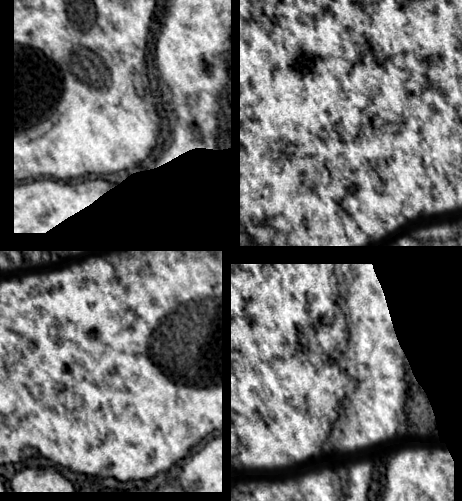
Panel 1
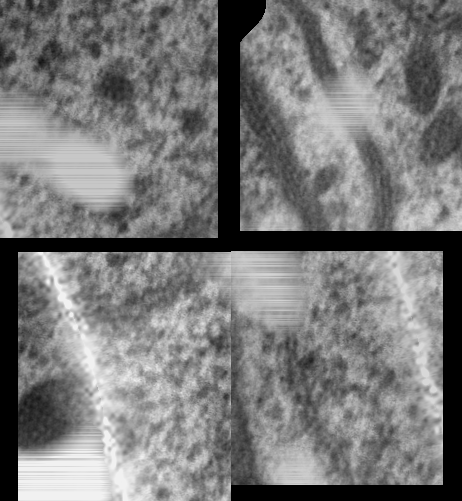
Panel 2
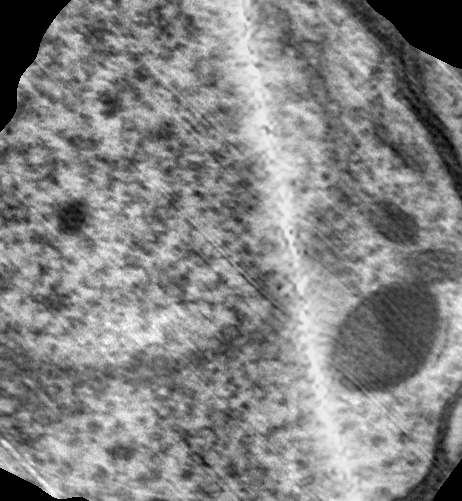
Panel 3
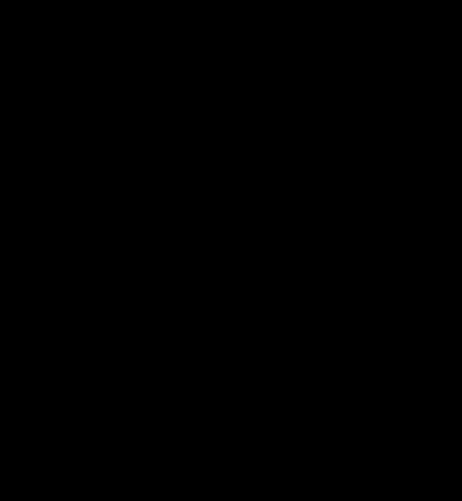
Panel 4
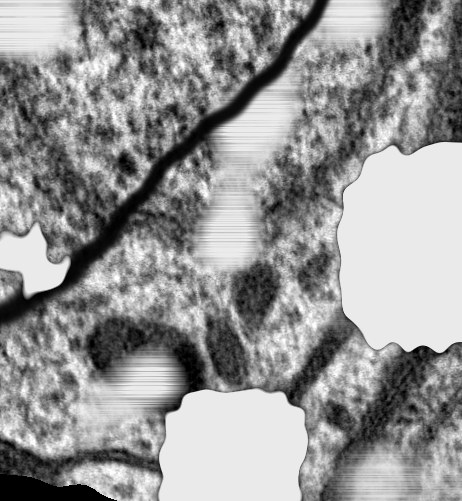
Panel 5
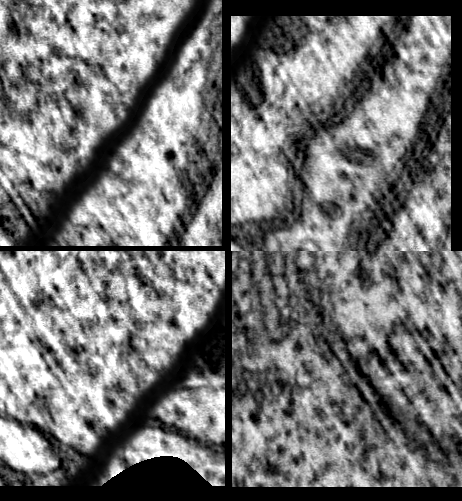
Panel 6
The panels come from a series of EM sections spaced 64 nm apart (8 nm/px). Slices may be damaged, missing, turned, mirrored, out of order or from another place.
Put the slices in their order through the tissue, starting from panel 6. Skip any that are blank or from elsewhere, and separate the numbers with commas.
6, 5, 2, 3, 1

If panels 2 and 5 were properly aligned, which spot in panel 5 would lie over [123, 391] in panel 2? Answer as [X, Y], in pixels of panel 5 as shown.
[100, 297]

